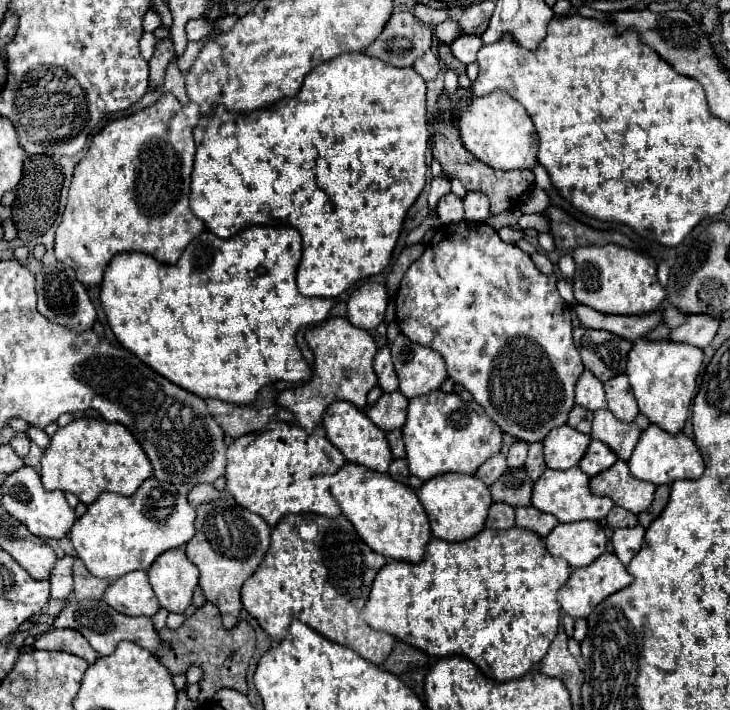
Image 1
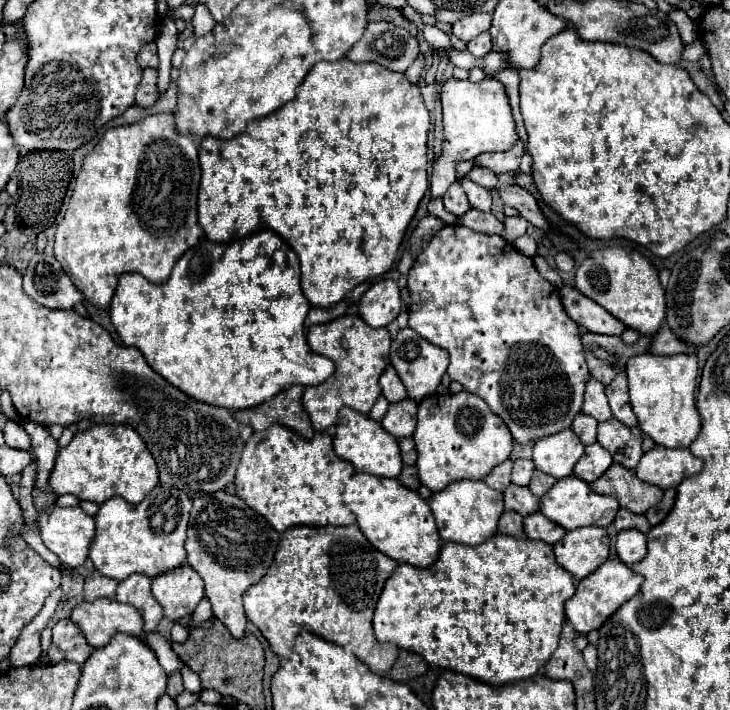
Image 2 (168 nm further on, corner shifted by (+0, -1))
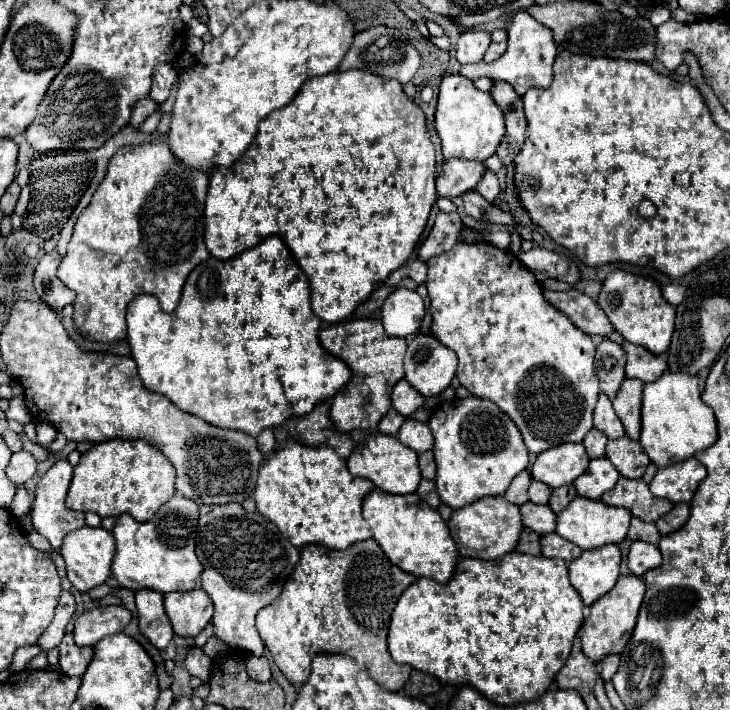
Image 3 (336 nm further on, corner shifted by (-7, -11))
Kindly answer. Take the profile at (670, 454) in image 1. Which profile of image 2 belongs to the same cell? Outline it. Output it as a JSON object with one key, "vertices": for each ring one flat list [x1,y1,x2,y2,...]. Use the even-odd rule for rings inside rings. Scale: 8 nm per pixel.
{"vertices":[[654,446,650,452,644,452,636,476,642,482,660,486,662,490,676,488,684,478,694,476,702,470,702,460,696,458,688,448,662,448]]}

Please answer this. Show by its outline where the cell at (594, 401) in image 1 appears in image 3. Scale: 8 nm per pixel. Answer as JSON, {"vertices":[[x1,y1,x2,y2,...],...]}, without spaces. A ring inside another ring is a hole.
{"vertices":[[599,394,593,418,595,418,595,428,603,430,607,438,623,438,625,436,625,428,623,428,621,420,617,418,617,414,615,414,615,410,611,406,609,396]]}

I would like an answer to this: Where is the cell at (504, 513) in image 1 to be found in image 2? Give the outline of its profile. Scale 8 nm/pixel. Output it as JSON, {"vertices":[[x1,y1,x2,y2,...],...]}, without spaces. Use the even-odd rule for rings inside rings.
{"vertices":[[512,510,502,512,502,516,498,520,498,534,508,534,508,536,514,536,514,538,522,538,524,536,522,516,512,512]]}

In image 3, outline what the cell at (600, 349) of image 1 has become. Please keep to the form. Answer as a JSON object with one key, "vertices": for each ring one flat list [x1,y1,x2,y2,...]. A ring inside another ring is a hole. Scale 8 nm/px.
{"vertices":[[605,338,597,346,595,354,595,370,601,380,601,392,607,394,611,400,615,398,621,382,625,380,625,356,623,348,609,338]]}

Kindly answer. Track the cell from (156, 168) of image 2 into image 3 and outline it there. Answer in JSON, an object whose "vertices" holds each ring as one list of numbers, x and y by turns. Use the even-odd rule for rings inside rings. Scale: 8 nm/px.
{"vertices":[[161,142,125,146,109,160,107,174,93,194,91,204,79,216,69,250,57,270,59,280,75,292,73,324,83,338,109,344,125,340,125,310,139,294,155,296,163,312,173,312,177,308,181,288,189,272,209,258,203,242,203,208,207,188,207,174,183,168,175,156,171,156,167,144]]}

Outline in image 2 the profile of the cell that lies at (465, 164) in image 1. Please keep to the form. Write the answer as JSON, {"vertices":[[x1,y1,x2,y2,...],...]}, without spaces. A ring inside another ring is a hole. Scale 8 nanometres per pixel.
{"vertices":[[518,142,512,150,504,152,504,154,480,154,474,158,474,166,484,166,490,168,496,176,510,172,516,174,518,166,520,166,520,158,522,158,522,142]]}

